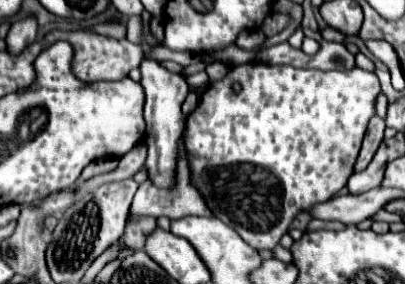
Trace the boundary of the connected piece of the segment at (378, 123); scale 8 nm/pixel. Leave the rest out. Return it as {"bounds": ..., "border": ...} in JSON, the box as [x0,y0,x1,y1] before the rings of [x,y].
{"bounds":[354,117,384,171],"border":[[[372,117],[370,119],[370,127],[368,127],[368,133],[364,137],[364,143],[362,143],[362,149],[360,149],[360,155],[358,155],[358,161],[356,161],[356,167],[354,171],[360,171],[368,165],[368,161],[374,157],[382,137],[384,137],[384,119],[380,117]]]}

